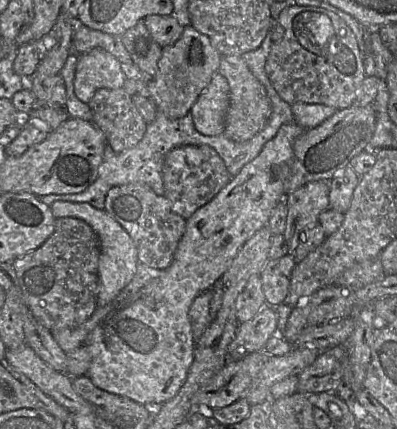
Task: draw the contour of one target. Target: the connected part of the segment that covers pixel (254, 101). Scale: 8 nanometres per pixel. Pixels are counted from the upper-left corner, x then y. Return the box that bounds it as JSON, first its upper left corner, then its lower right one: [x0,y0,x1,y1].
[218,55,272,143]

